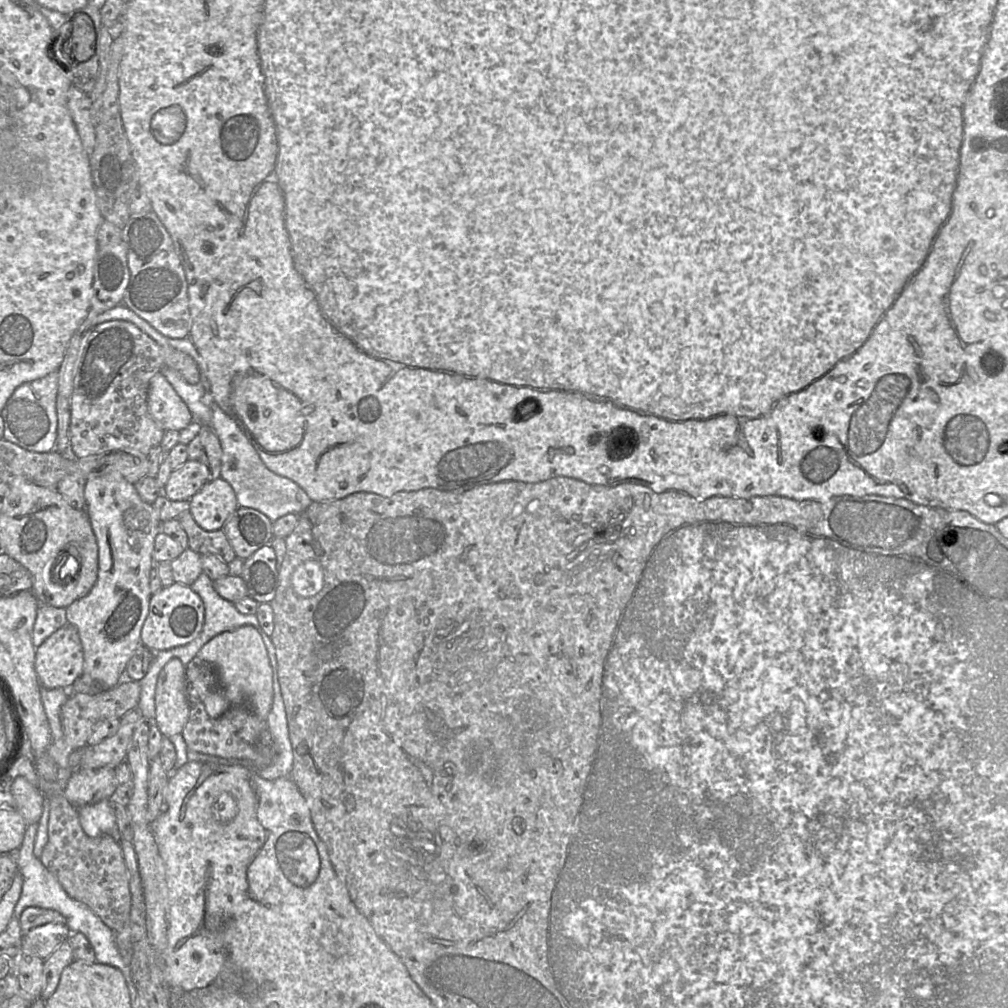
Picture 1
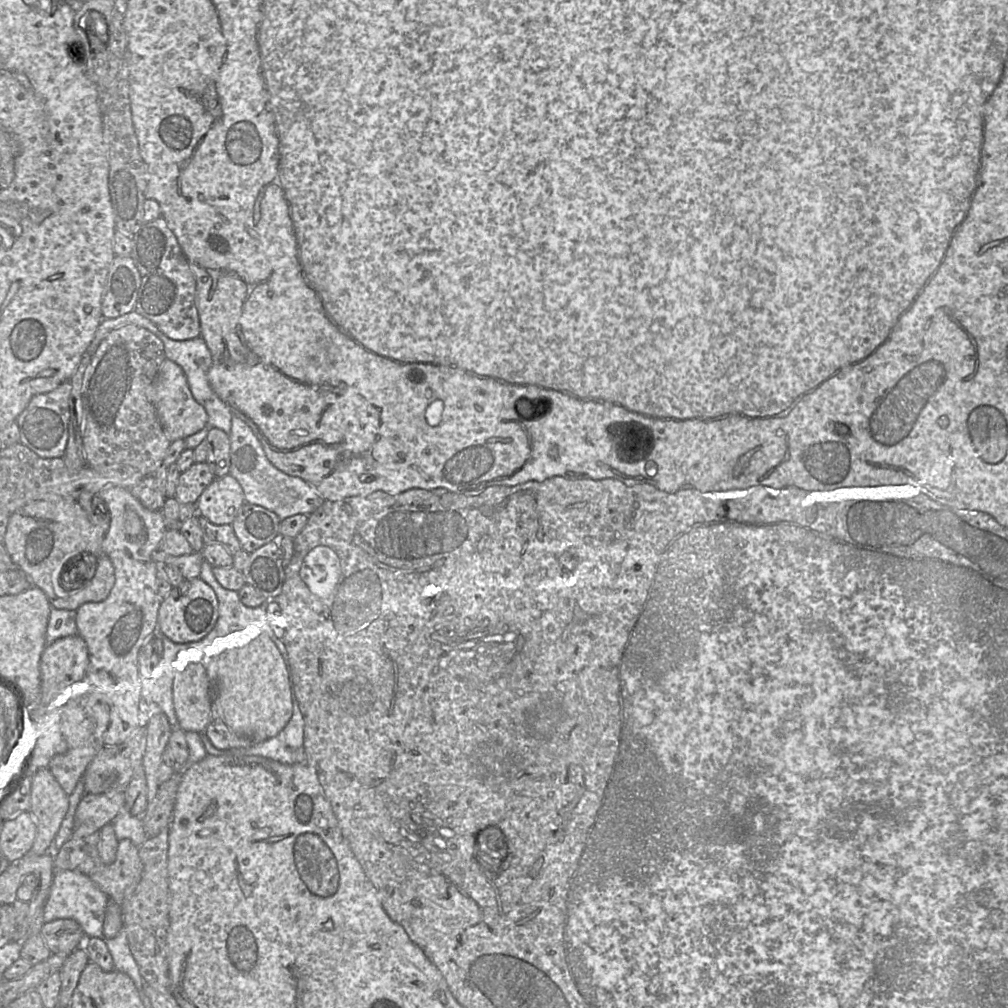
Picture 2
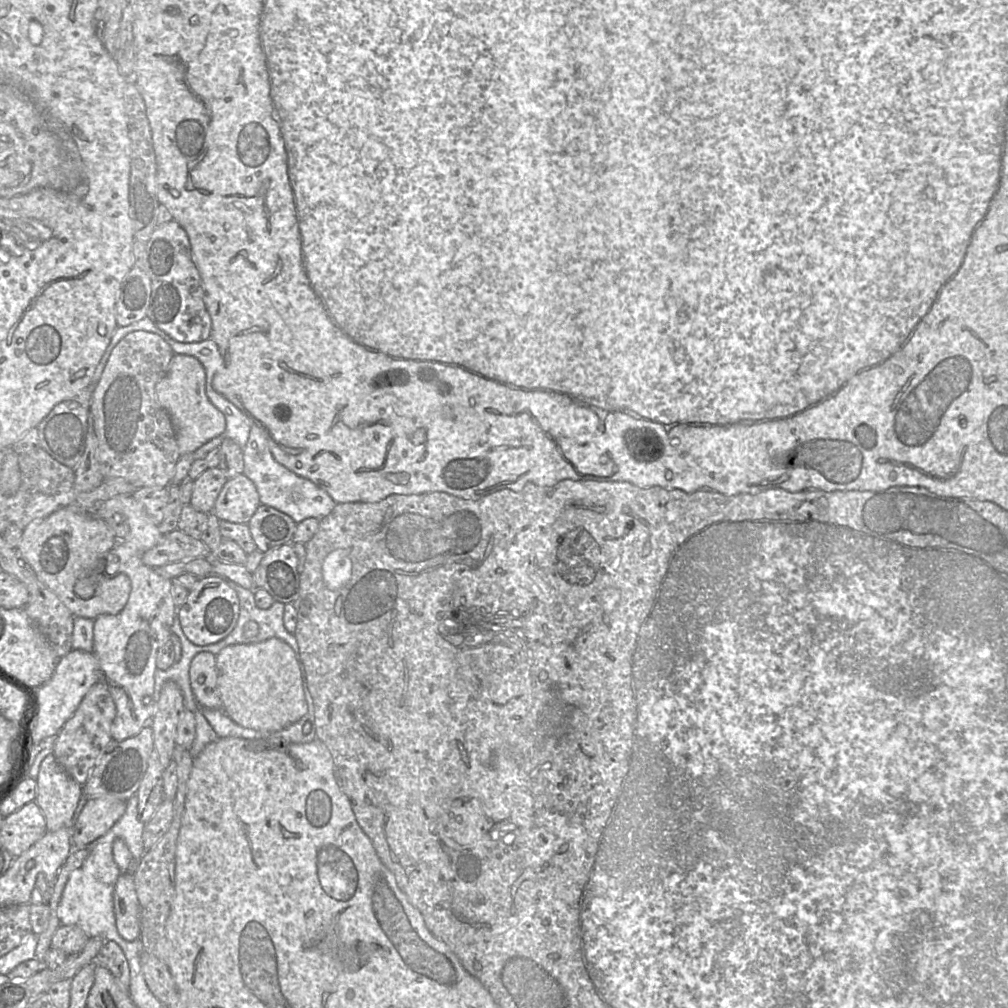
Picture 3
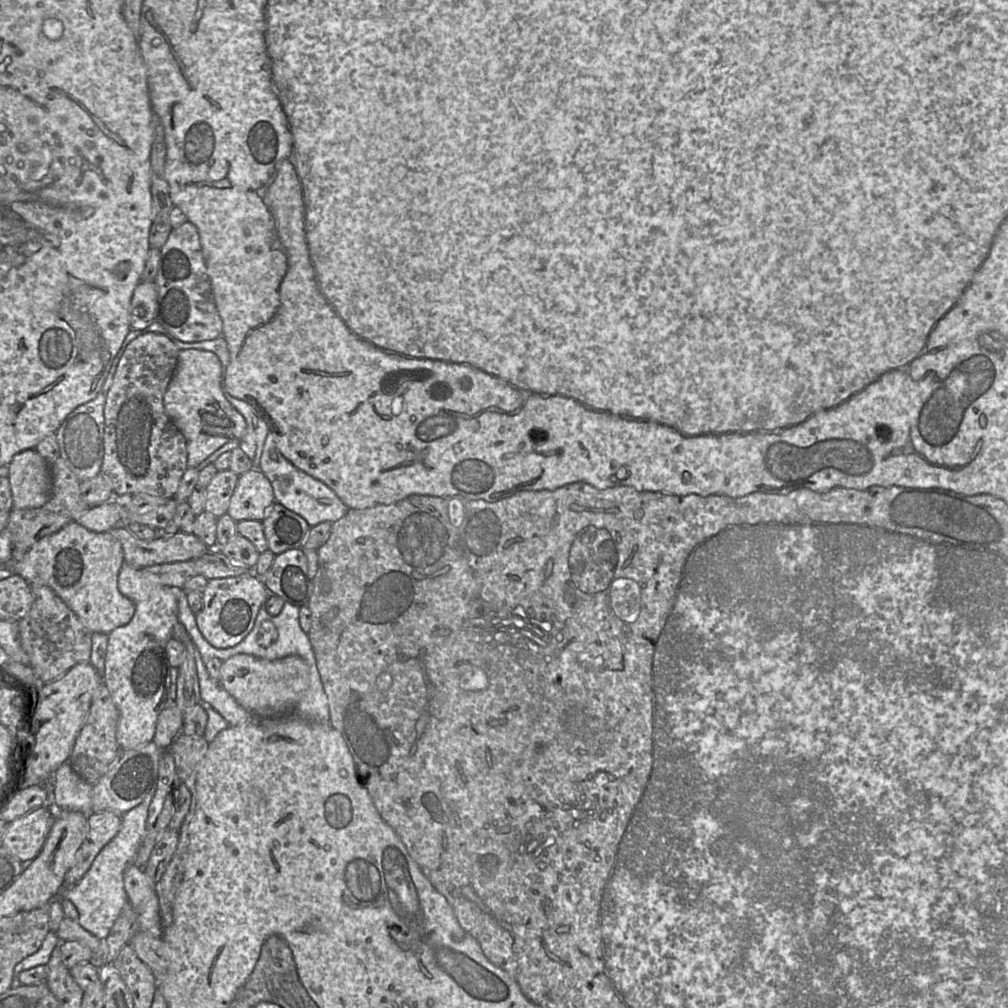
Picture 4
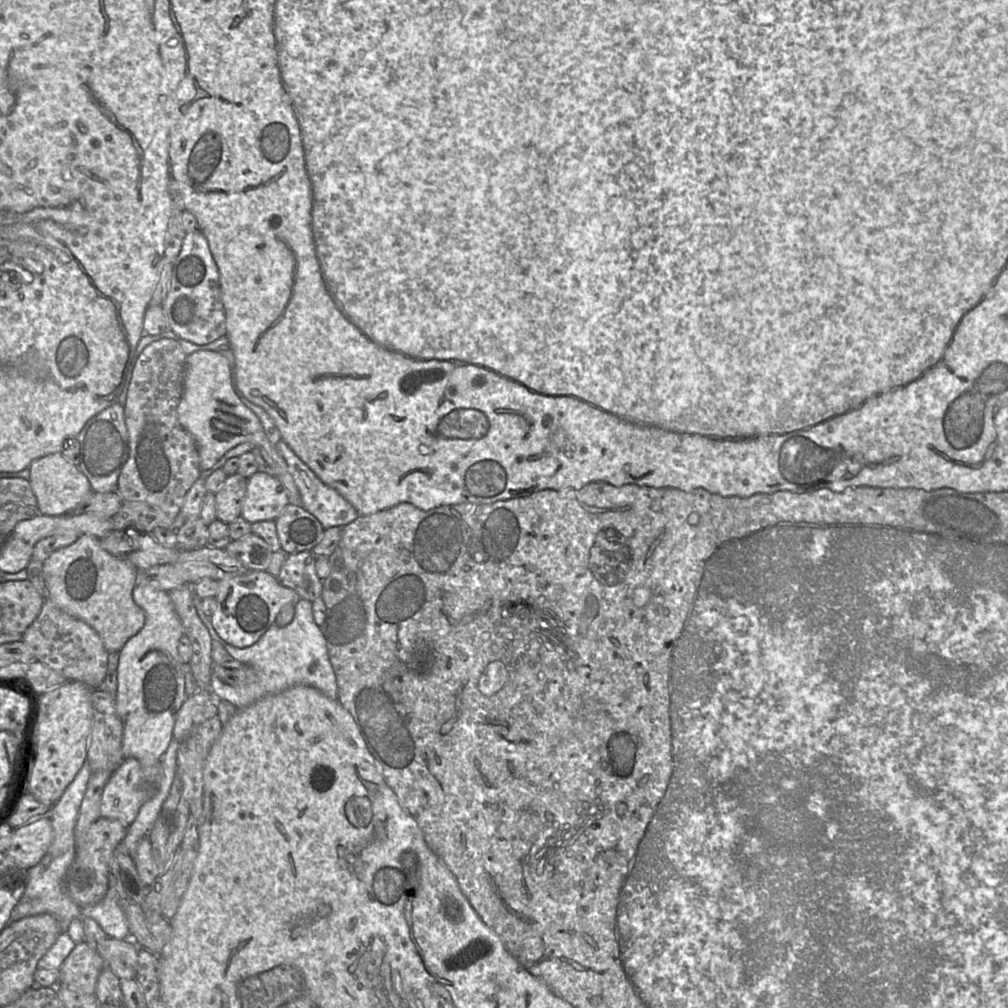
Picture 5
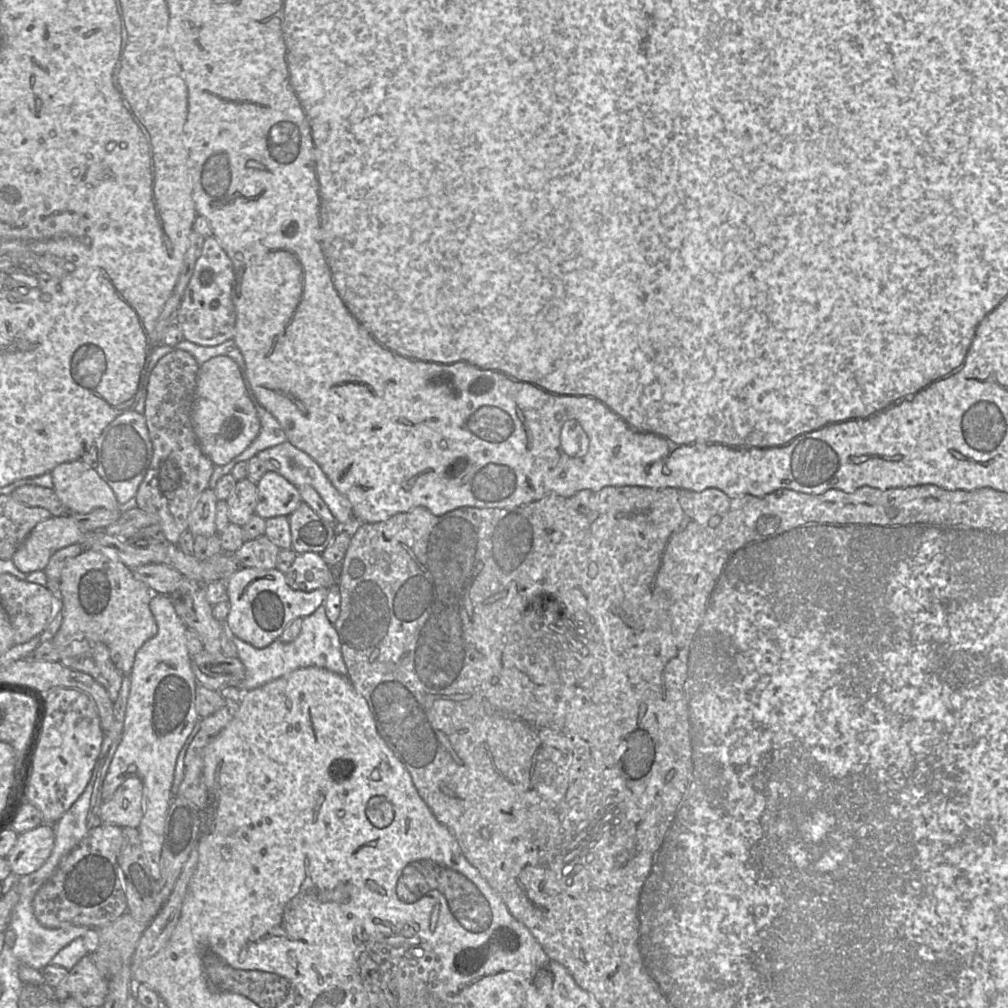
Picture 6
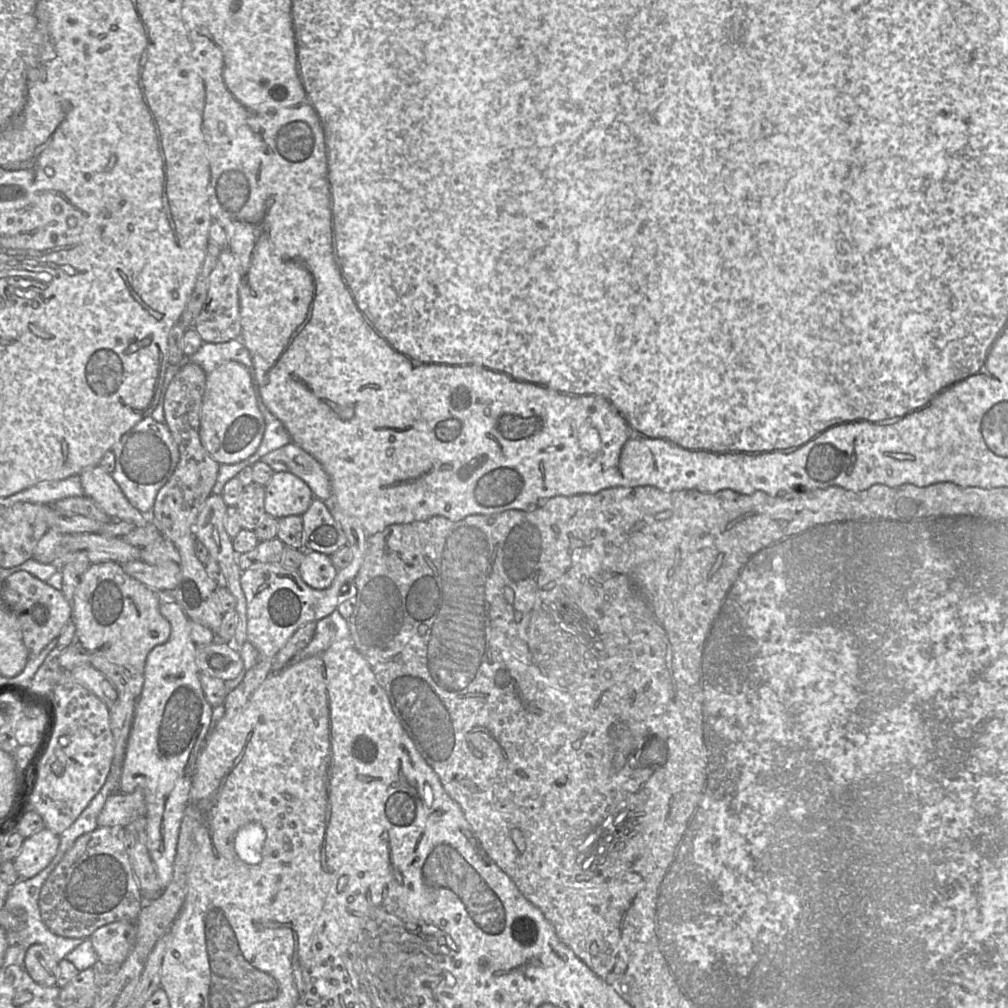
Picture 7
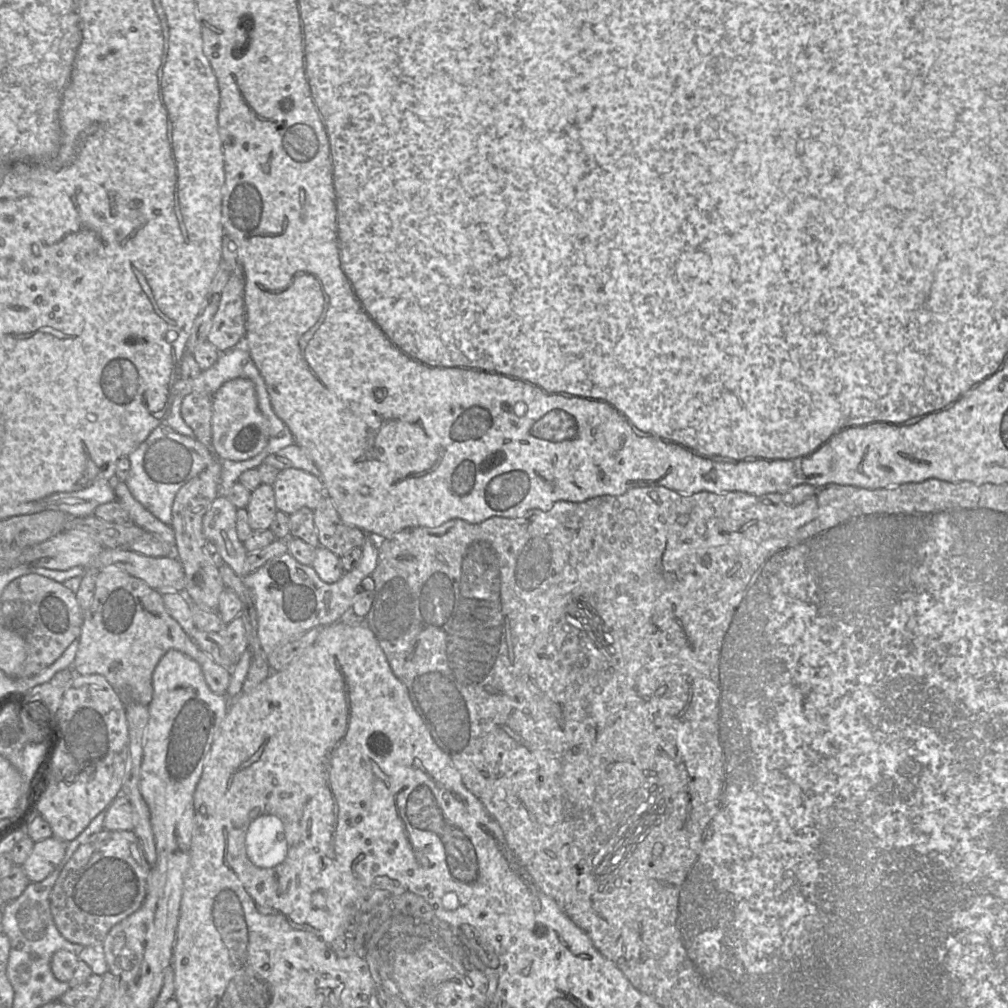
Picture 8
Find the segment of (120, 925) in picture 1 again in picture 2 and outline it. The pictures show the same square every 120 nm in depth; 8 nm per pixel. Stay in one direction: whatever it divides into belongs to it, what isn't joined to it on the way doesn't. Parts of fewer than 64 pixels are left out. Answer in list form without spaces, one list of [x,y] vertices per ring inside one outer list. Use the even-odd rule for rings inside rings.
[[[99,832],[89,836],[72,836],[54,853],[55,871],[72,870],[88,876],[104,892],[110,900],[122,904],[128,890],[131,890],[140,880],[141,861],[138,855],[138,847],[130,840],[124,839],[118,842],[116,859],[111,864],[104,863],[98,851]]]

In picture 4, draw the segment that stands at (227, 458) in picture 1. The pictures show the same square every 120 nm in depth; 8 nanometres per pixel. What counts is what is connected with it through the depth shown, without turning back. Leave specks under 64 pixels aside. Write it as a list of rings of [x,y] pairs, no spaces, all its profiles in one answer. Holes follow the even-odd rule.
[[[271,432],[267,435],[259,460],[258,469],[271,482],[275,503],[295,512],[304,518],[310,527],[322,522],[333,523],[341,519],[349,508],[336,493],[320,480],[295,467],[277,449]]]

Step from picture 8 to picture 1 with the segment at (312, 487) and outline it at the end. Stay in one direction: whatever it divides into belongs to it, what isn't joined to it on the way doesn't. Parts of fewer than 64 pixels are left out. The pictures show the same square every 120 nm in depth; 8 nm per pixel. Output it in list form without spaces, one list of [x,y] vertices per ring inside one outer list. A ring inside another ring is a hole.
[[[221,478],[207,481],[189,500],[190,514],[205,531],[221,530],[238,507],[233,488]]]

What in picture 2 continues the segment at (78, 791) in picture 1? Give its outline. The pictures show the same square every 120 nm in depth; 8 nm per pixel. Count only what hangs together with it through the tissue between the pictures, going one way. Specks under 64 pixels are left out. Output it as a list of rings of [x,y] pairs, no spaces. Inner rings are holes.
[[[124,791],[85,793],[74,815],[72,836],[89,836],[109,824],[124,805]]]

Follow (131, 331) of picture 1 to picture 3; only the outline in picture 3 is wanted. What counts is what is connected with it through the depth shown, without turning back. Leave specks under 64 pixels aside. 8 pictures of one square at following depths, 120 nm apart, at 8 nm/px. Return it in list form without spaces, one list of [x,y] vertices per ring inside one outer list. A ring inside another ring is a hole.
[[[148,331],[131,332],[112,349],[89,405],[89,427],[97,440],[95,456],[105,479],[122,478],[136,488],[166,488],[171,483],[181,454],[175,427],[156,398],[155,386],[166,375],[173,356],[171,346],[158,334]]]

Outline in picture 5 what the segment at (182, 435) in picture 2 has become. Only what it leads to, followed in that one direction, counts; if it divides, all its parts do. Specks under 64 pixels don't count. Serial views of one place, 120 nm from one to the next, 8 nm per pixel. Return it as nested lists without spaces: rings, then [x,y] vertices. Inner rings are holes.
[[[196,351],[186,358],[183,381],[183,393],[177,407],[177,416],[181,426],[196,442],[200,468],[208,471],[230,449],[251,443],[265,459],[265,472],[282,474],[282,486],[289,502],[300,506],[301,495],[288,469],[285,459],[278,453],[276,446],[267,439],[258,417],[246,407],[234,391],[234,376],[228,359],[216,351]]]

